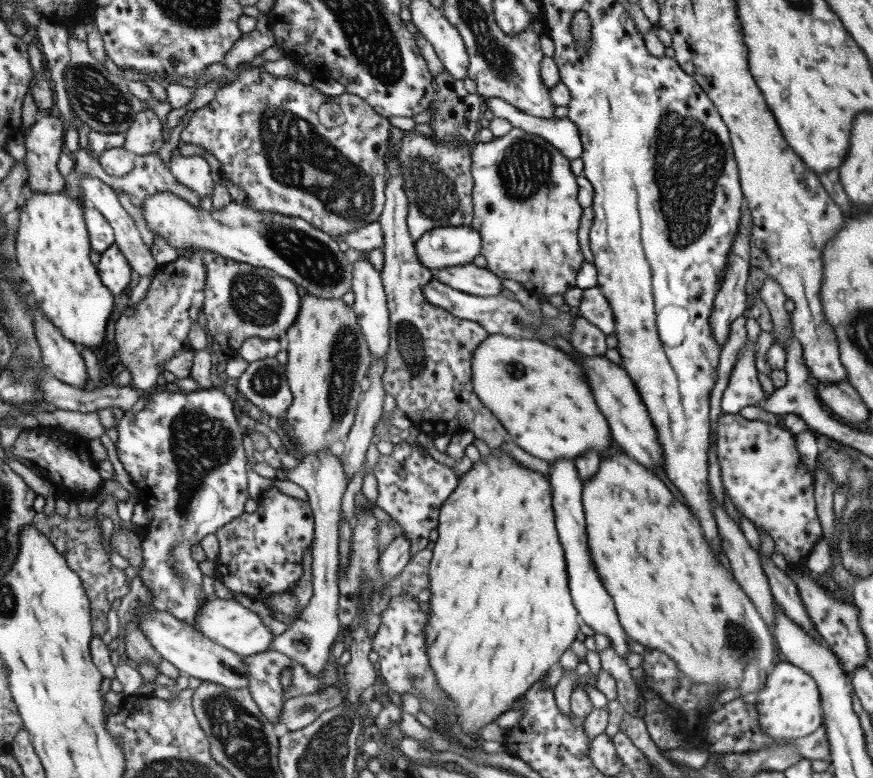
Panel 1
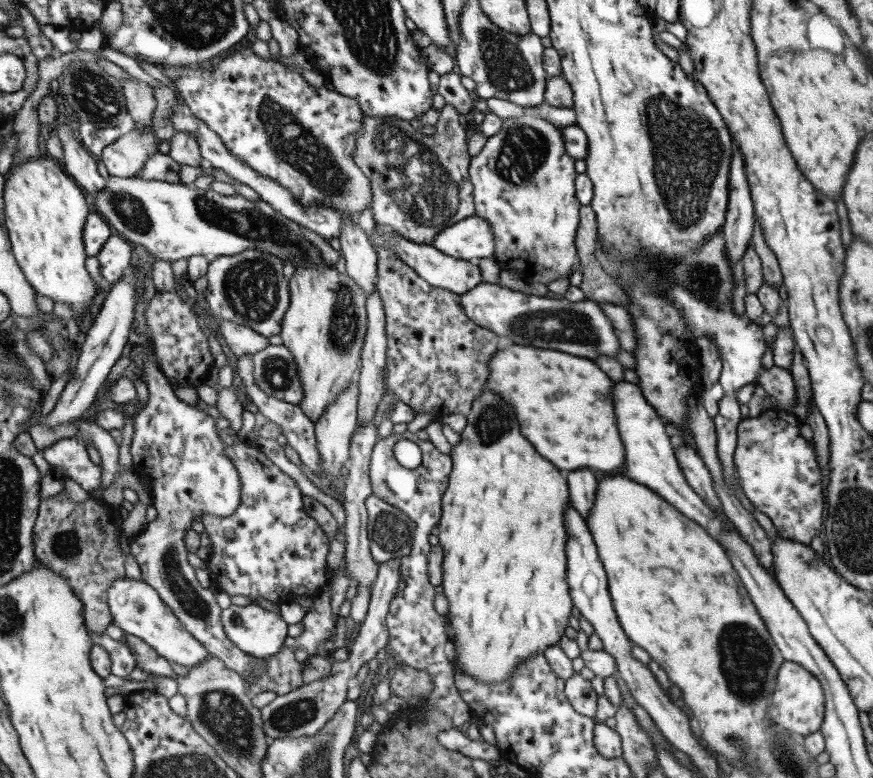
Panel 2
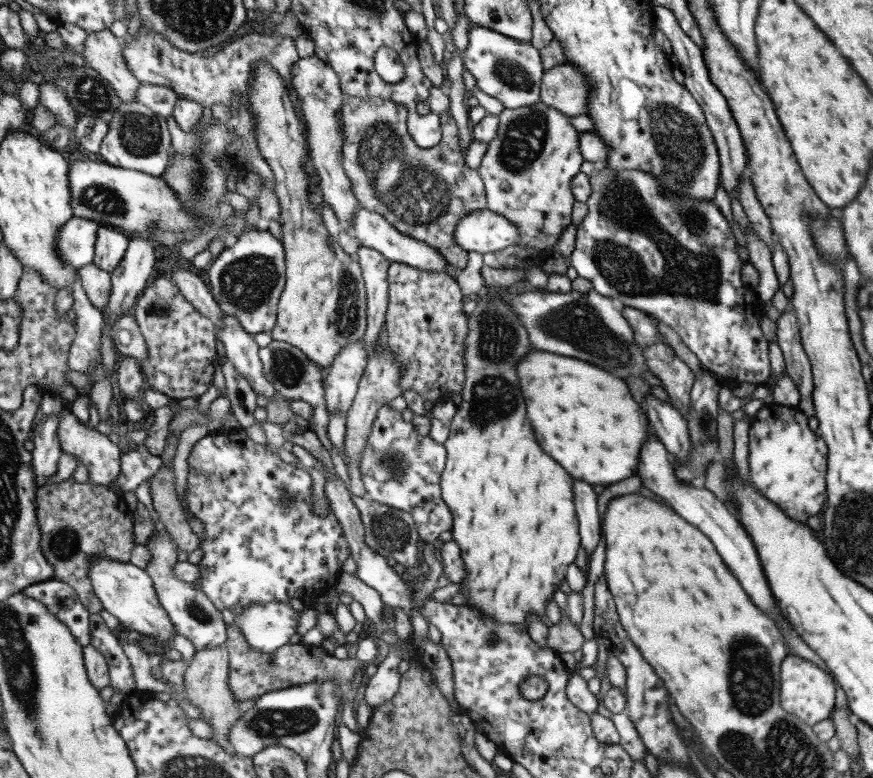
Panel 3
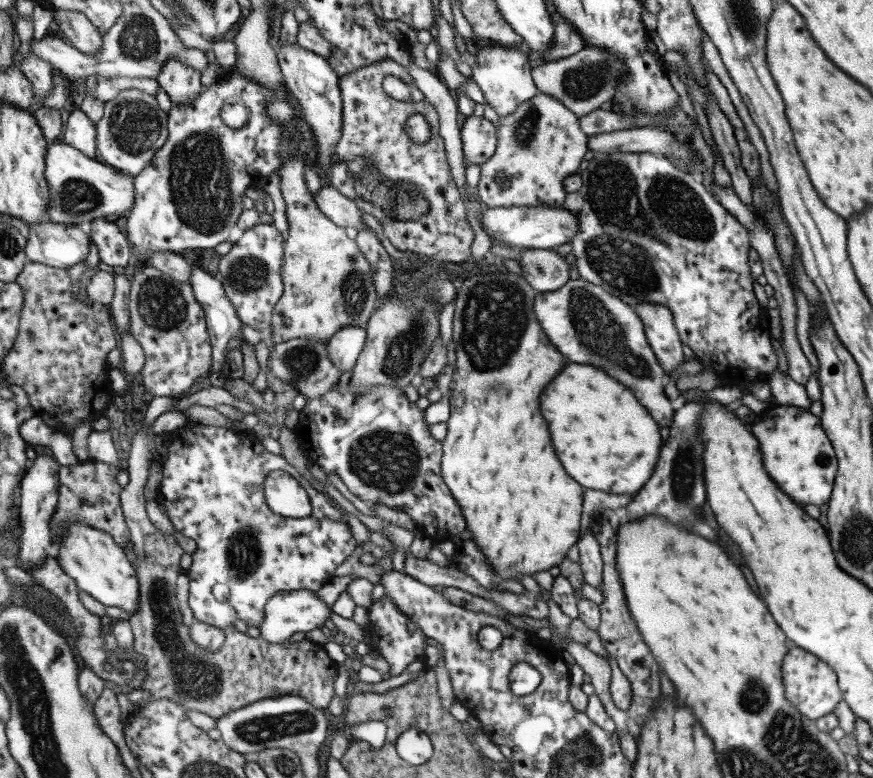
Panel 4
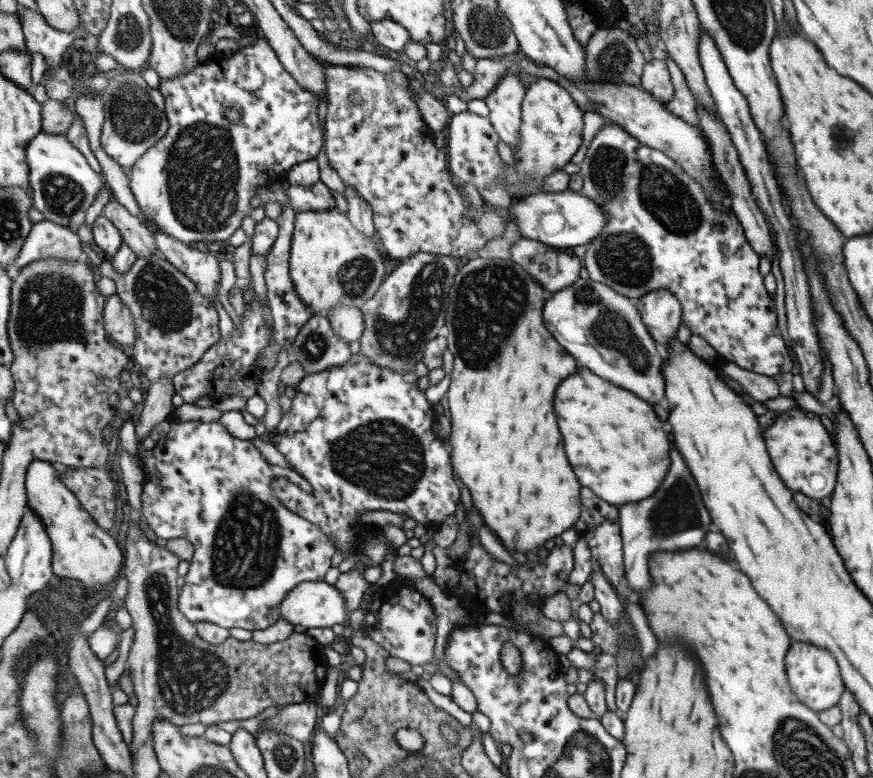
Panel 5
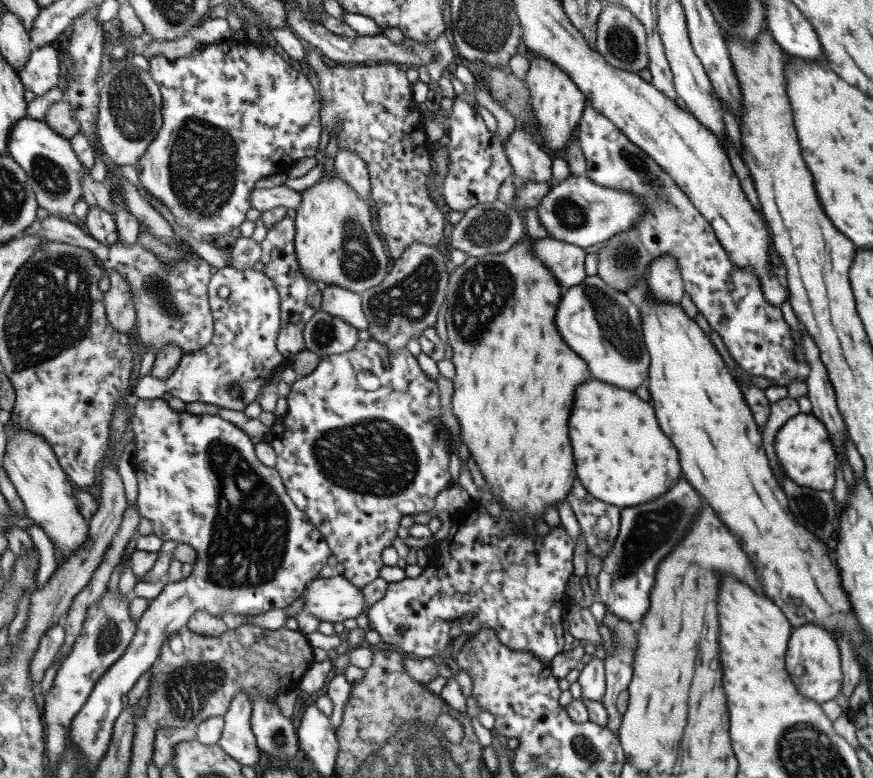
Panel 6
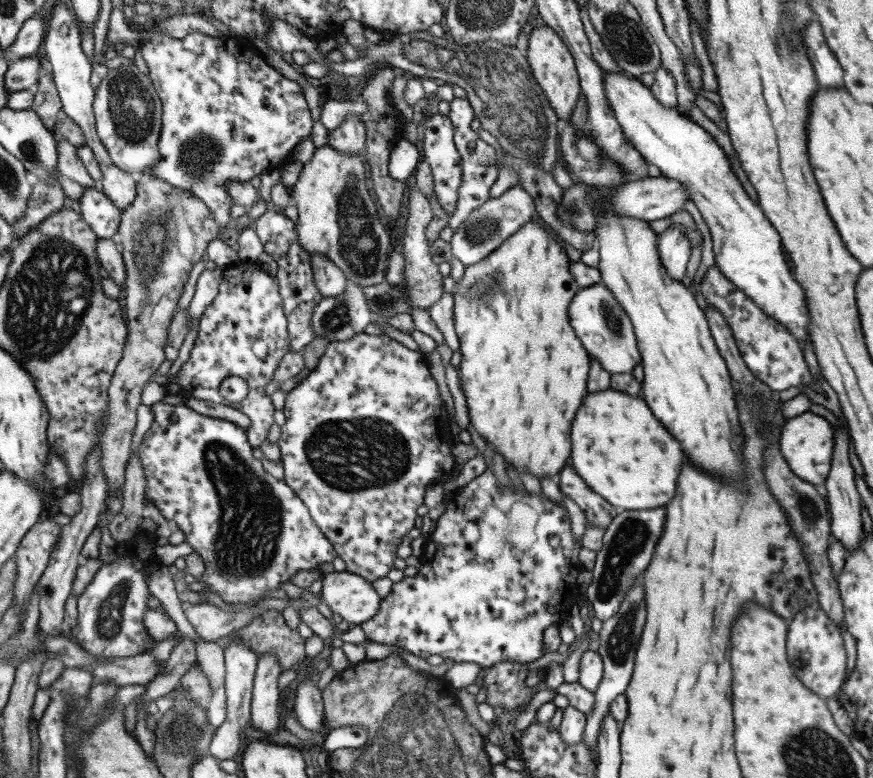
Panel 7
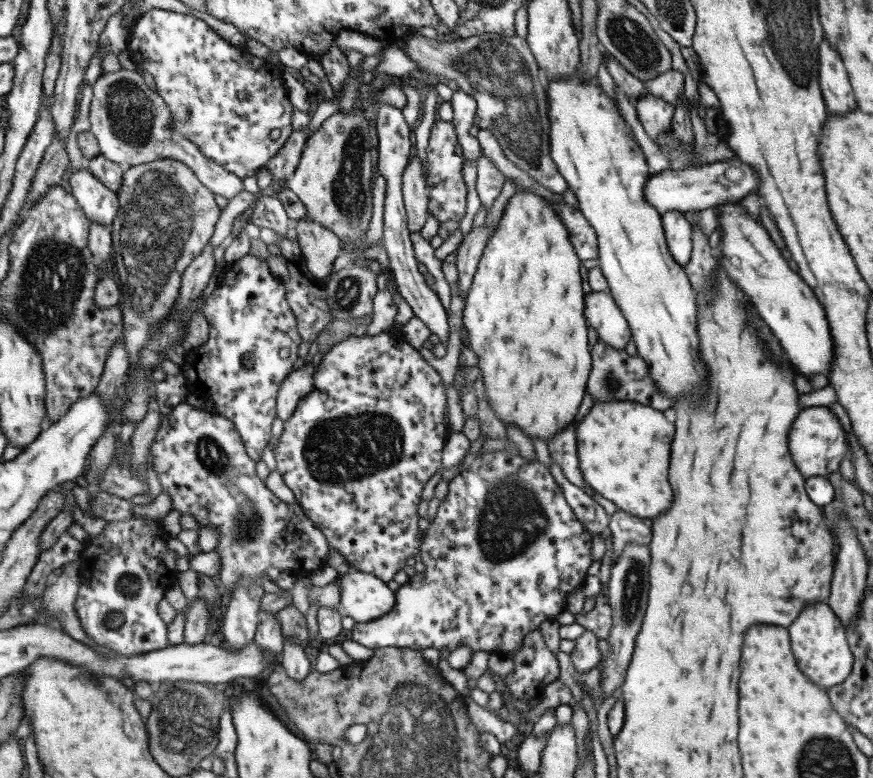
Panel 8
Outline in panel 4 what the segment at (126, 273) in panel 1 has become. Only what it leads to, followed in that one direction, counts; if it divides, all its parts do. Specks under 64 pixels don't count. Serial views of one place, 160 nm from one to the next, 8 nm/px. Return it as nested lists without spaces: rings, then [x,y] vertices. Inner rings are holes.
[[[97,218],[89,225],[89,233],[98,246],[102,262],[113,268],[129,266],[132,249],[123,226],[107,218]]]

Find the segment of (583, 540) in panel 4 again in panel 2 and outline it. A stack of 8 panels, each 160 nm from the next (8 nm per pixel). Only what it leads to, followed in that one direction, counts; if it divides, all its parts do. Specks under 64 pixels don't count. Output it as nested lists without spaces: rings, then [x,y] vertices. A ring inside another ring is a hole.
[[[573,470],[565,472],[565,480],[568,486],[568,498],[572,507],[577,511],[579,516],[583,518],[583,522],[587,524],[587,516],[589,510],[592,509],[595,500],[595,491],[598,476],[593,474],[591,470]]]

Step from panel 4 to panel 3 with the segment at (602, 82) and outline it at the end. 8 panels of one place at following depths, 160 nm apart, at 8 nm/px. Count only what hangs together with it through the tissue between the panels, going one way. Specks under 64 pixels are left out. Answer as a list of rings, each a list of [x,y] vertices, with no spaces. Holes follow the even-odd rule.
[[[567,62],[542,72],[540,101],[561,114],[586,114],[588,80],[584,74]]]

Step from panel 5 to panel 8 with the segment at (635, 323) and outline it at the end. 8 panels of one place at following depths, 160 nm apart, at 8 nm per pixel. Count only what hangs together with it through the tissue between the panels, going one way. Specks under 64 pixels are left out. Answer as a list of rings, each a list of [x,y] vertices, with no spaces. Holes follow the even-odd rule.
[[[591,291],[584,296],[583,302],[586,326],[595,330],[598,340],[615,350],[624,349],[631,332],[611,295]]]

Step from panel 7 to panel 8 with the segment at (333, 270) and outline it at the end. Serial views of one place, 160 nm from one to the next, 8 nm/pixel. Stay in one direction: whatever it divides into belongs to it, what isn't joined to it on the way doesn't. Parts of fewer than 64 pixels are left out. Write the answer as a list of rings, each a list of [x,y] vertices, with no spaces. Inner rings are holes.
[[[303,215],[295,222],[296,236],[299,239],[304,257],[311,274],[322,282],[334,275],[333,264],[339,258],[342,240],[320,222]]]

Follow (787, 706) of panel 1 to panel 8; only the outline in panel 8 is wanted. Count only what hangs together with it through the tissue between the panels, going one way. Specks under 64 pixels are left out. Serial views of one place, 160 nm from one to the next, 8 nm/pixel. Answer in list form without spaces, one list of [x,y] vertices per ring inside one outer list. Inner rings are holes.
[[[825,603],[806,606],[786,628],[795,665],[807,676],[809,682],[828,689],[841,684],[852,668],[853,655],[848,649],[844,627],[836,614]]]

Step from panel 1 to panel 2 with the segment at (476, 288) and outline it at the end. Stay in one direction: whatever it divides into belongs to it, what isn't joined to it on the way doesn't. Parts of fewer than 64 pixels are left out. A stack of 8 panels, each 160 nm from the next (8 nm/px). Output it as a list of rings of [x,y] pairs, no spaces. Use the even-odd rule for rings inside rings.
[[[378,224],[376,225],[376,232],[371,236],[371,240],[373,244],[378,244],[378,249],[381,247],[393,249],[409,266],[414,267],[414,269],[433,286],[446,288],[451,292],[455,292],[455,294],[462,295],[464,292],[467,292],[482,282],[482,276],[479,272],[477,262],[459,260],[454,256],[449,256],[432,244],[419,244],[403,238],[398,233],[388,234],[386,229],[383,229],[383,227]]]

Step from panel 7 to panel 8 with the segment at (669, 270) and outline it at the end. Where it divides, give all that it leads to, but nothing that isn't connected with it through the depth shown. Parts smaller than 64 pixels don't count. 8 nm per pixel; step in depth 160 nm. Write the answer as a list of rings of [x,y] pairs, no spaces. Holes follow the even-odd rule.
[[[670,210],[660,215],[659,219],[671,258],[681,266],[685,265],[691,254],[692,230],[684,217],[684,213]]]

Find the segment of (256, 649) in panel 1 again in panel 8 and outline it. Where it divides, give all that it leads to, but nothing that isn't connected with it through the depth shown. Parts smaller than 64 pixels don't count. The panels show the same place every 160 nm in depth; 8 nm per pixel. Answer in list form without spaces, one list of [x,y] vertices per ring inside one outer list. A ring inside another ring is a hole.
[[[350,569],[340,575],[340,587],[340,606],[358,623],[381,618],[396,603],[396,592],[378,575]]]

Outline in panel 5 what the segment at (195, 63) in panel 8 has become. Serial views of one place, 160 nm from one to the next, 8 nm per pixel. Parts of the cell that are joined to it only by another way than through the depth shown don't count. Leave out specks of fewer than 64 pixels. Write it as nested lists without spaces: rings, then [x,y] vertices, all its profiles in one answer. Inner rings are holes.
[[[257,40],[253,46],[237,50],[229,56],[221,59],[219,62],[215,62],[213,59],[209,59],[193,70],[186,70],[182,74],[178,74],[175,78],[161,79],[159,84],[160,91],[166,100],[166,113],[170,127],[168,133],[156,142],[136,163],[131,170],[130,184],[133,193],[137,197],[137,202],[141,207],[144,218],[150,222],[150,224],[156,224],[161,230],[164,230],[169,236],[175,240],[189,244],[189,242],[217,242],[217,240],[229,240],[231,234],[235,234],[241,224],[243,224],[243,218],[247,218],[251,214],[251,200],[253,196],[257,194],[259,187],[266,187],[267,182],[281,174],[281,172],[290,172],[290,170],[301,164],[301,162],[307,162],[313,160],[319,156],[319,152],[324,150],[326,145],[326,134],[324,127],[324,112],[319,106],[318,98],[309,90],[305,90],[299,83],[298,79],[294,77],[290,72],[287,72],[282,61],[279,59],[277,53],[268,40]],[[227,108],[237,108],[243,112],[243,120],[239,124],[233,124],[229,122],[229,118],[225,118],[225,110]]]

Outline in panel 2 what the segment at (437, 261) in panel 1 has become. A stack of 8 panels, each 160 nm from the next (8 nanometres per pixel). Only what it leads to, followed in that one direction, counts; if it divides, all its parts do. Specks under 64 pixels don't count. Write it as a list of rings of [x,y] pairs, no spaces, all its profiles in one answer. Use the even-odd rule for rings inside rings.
[[[474,214],[443,230],[431,244],[449,256],[474,262],[491,256],[494,242],[493,227]]]

